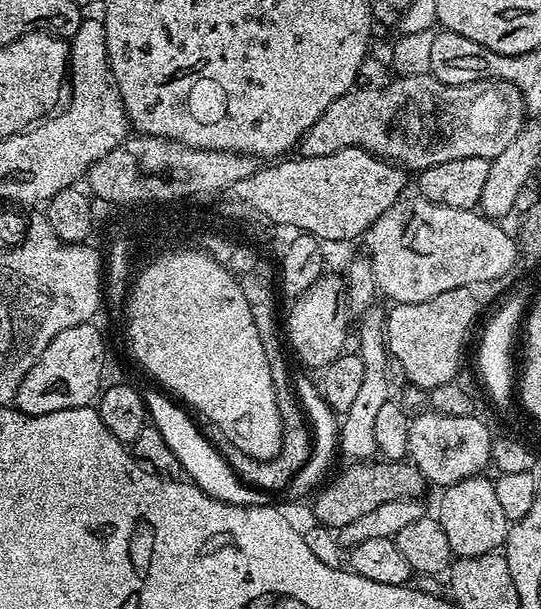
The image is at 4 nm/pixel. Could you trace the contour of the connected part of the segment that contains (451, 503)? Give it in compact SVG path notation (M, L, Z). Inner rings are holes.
M485 474L473 475L464 481L456 481L451 487L445 488L441 492L442 500L438 503L436 517L440 521L440 529L444 529L444 534L448 536L448 545L451 552L457 558L480 557L487 555L490 551L498 551L505 544L506 534L510 531L511 520L506 518L504 509L496 497L494 479L486 478Z

